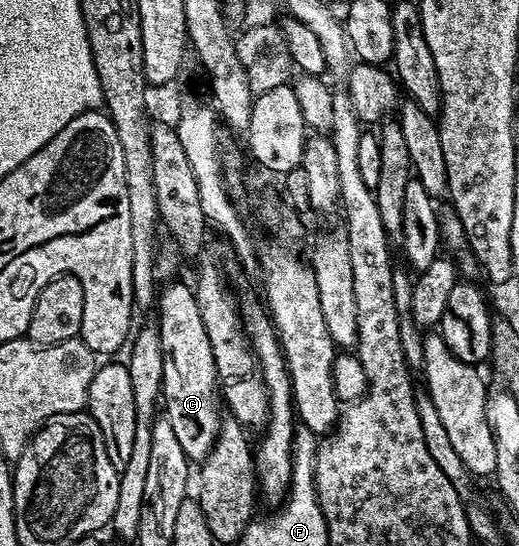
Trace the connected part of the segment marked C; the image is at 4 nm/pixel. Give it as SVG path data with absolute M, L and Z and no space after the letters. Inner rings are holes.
M170 280L161 287L156 299L158 319L156 325L160 332L160 348L164 352L164 376L162 377L162 397L164 416L168 424L176 431L176 441L184 448L184 456L192 464L201 464L212 452L214 441L217 440L218 429L223 415L218 412L220 406L220 379L216 360L212 352L212 344L208 340L208 332L204 320L200 316L200 308L196 304L193 289L179 280Z

